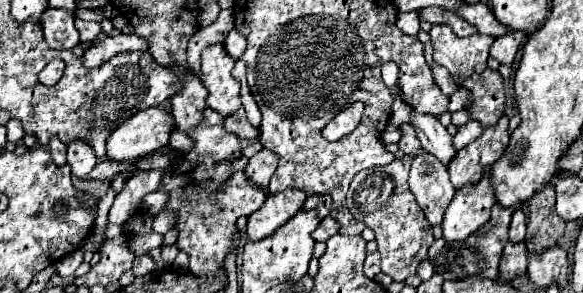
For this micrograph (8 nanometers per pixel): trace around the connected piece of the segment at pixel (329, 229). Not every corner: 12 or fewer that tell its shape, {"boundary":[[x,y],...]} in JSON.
{"boundary":[[325,216],[317,230],[315,240],[327,240],[339,232],[339,224]]}

